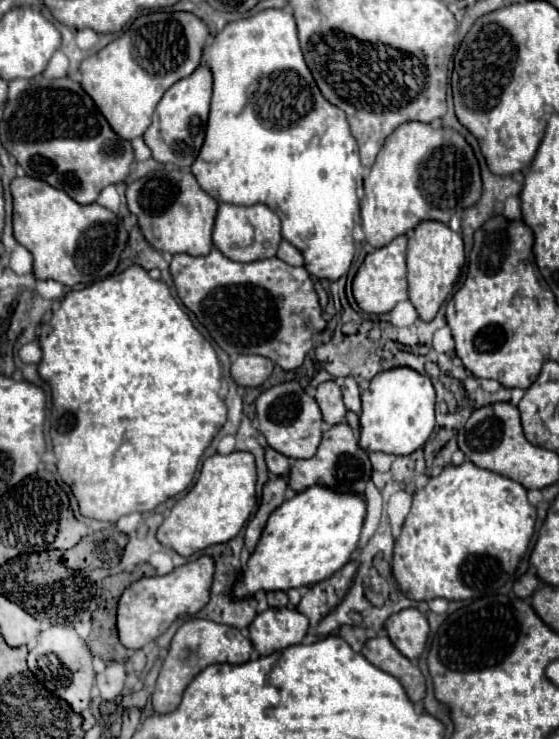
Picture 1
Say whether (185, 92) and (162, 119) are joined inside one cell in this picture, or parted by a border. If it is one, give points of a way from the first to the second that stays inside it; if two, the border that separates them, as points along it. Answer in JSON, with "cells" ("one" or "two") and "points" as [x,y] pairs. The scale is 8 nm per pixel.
{"cells":"one","points":[[173,107]]}

